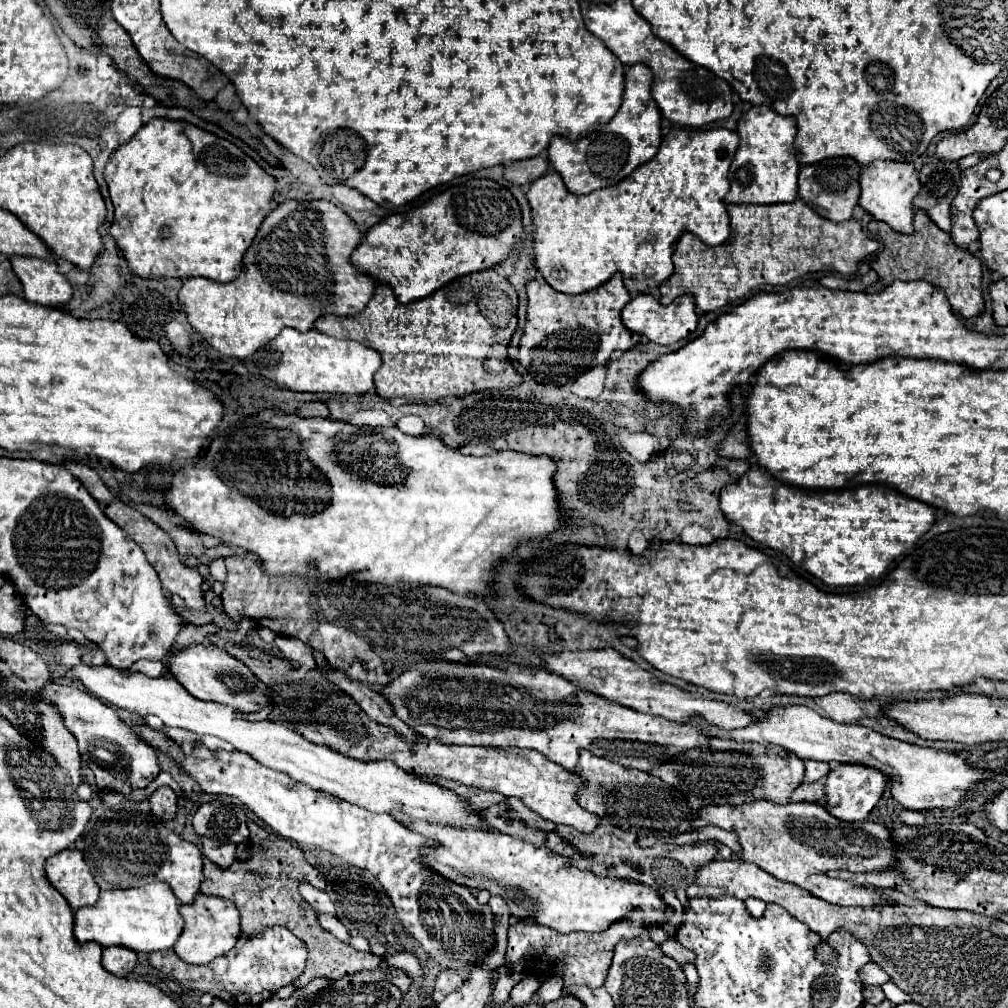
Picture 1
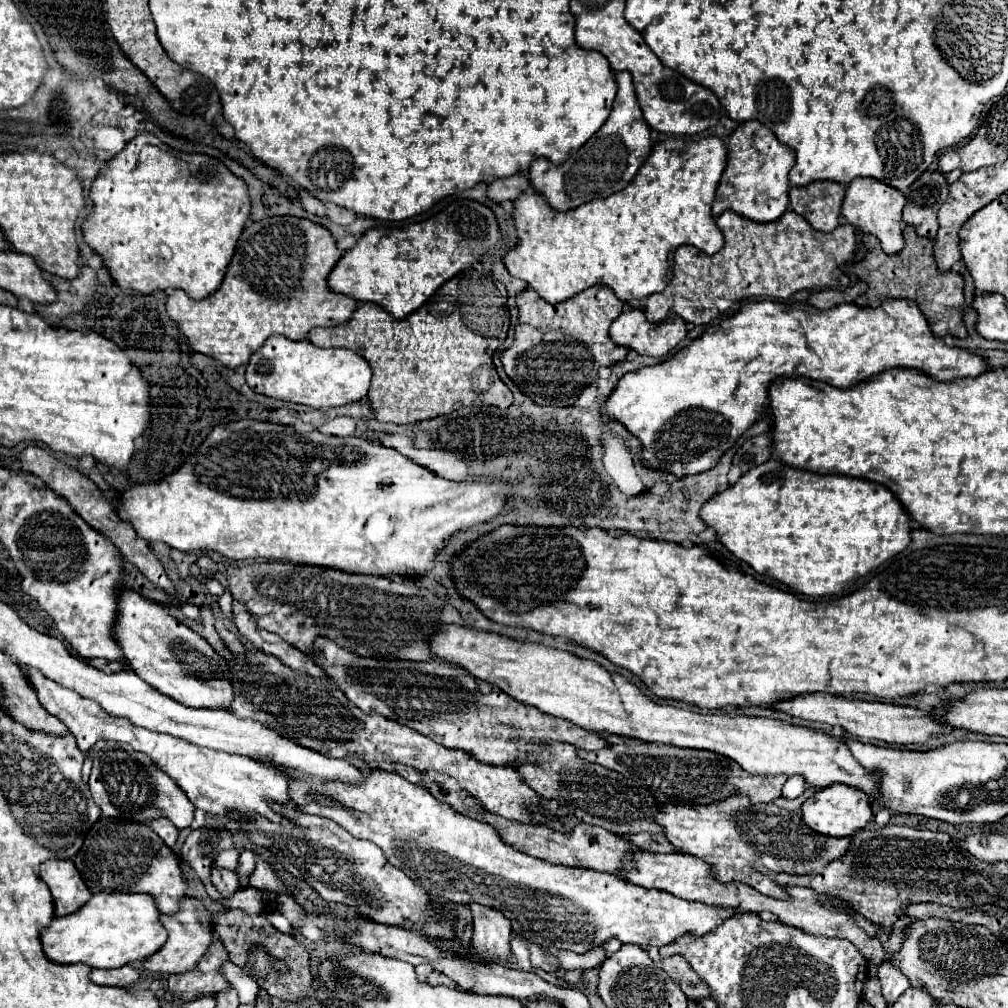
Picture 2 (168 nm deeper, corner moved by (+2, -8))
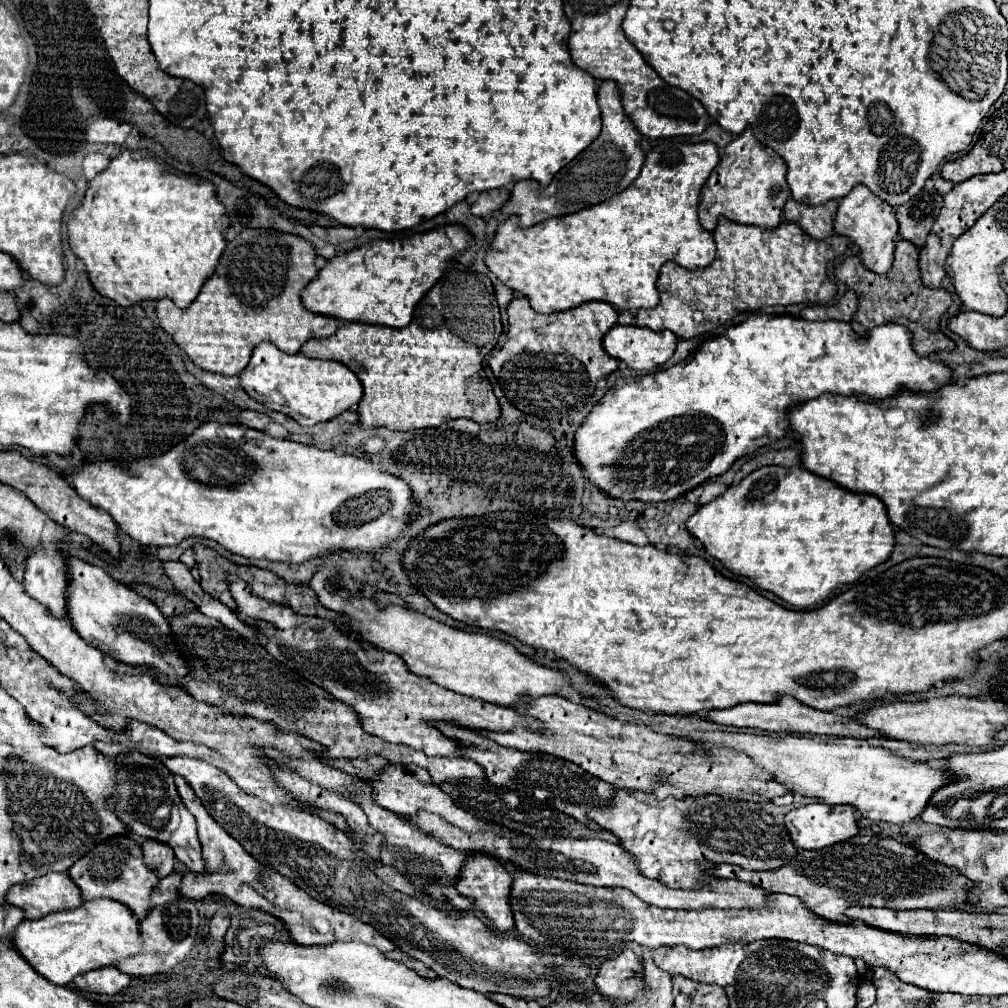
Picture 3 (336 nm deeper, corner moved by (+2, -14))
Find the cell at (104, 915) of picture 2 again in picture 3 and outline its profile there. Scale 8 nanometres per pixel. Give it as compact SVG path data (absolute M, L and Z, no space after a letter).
M97 898L83 902L81 908L69 912L55 912L39 920L25 920L25 924L15 930L13 944L23 958L41 972L41 976L57 986L67 986L79 974L113 966L119 960L139 954L139 918L133 916L125 904L117 904L117 900Z

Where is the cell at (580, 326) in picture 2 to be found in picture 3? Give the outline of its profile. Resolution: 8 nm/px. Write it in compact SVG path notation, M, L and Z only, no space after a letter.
M517 296L509 304L507 314L509 314L507 340L503 348L489 358L489 366L495 378L499 380L509 404L509 406L503 406L499 422L501 424L533 424L533 428L541 428L541 432L547 434L547 436L539 434L541 444L559 440L559 434L555 434L557 424L553 424L553 432L551 432L551 422L543 426L541 418L563 420L567 416L573 416L575 394L593 394L597 382L619 368L619 360L609 356L603 348L603 336L617 322L617 310L607 302L589 302L589 304L581 304L573 310L565 310L557 314L539 314L539 312L533 312L525 296Z

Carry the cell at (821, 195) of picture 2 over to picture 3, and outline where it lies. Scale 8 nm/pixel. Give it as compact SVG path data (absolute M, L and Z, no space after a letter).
M789 198L783 208L783 216L787 222L801 226L809 236L823 240L833 234L833 216L837 212L837 206L837 200L829 200L819 206L809 206Z

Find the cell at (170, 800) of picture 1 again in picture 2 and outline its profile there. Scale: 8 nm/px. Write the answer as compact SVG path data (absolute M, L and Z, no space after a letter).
M163 818L163 820L153 820L149 826L151 826L153 832L157 832L157 836L159 836L169 848L173 848L179 832L177 832L177 828L175 828L167 818Z

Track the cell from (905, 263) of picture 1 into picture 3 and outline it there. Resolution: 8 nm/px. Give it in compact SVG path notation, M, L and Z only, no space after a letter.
M899 240L899 250L895 252L895 262L891 270L881 278L881 274L871 272L869 268L863 266L861 256L849 256L845 258L839 266L835 266L835 276L845 282L853 292L859 296L859 310L855 312L851 326L857 334L865 334L875 326L887 324L887 322L897 322L907 326L913 332L913 348L921 356L929 356L935 350L953 350L955 342L947 338L941 328L941 316L947 312L951 306L951 292L945 288L927 288L921 280L919 274L919 250L907 242Z

